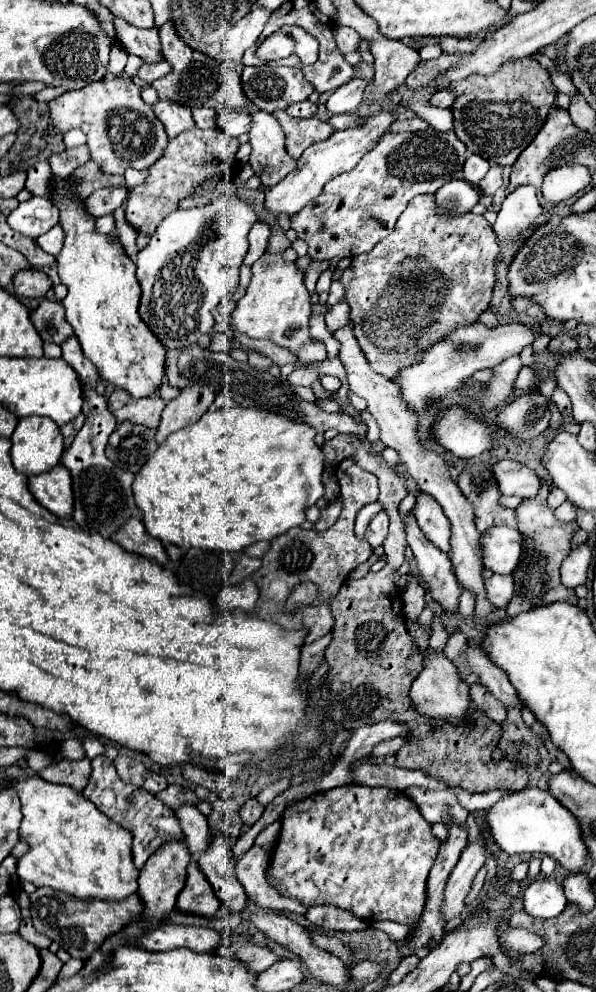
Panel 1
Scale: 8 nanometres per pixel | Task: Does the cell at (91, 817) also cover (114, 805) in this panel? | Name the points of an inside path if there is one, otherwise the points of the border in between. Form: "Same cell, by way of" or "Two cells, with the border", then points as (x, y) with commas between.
Two cells, with the border (82, 792), (82, 795), (87, 800), (92, 801), (106, 817), (109, 817), (114, 823), (118, 823), (120, 827), (129, 831), (132, 841)

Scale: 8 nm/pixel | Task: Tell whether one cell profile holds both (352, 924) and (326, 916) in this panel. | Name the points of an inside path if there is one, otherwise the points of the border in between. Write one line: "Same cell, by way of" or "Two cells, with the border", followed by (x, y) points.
Same cell, by way of (338, 926)

